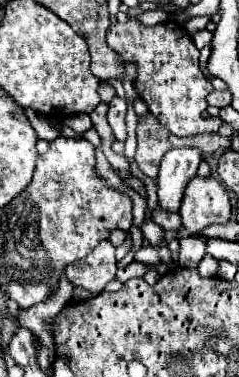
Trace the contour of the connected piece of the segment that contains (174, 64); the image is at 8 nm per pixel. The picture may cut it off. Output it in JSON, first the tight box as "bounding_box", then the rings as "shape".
{"bounding_box":[107,19,221,137],"shape":[[[135,19],[117,23],[107,33],[107,45],[115,49],[125,61],[137,65],[135,89],[147,103],[149,111],[177,137],[191,137],[197,133],[215,133],[221,127],[221,119],[205,117],[205,97],[213,91],[213,85],[203,77],[199,69],[199,49],[189,39],[191,35],[179,23],[159,23],[145,27]]]}

